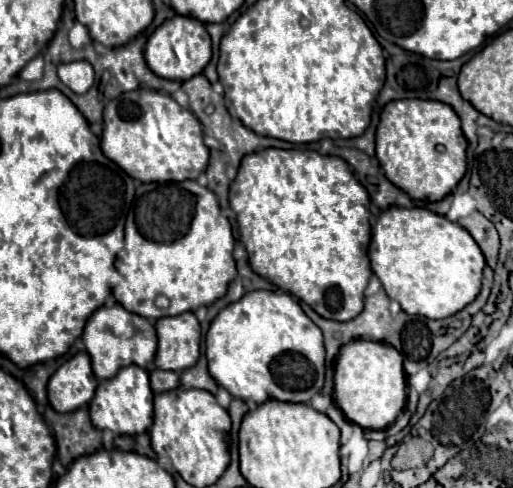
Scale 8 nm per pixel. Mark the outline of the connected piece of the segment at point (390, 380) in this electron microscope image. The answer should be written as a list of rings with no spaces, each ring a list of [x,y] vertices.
[[[351,340],[343,344],[335,362],[335,402],[343,414],[369,430],[383,430],[403,410],[407,400],[407,376],[403,372],[403,356],[383,342]]]

